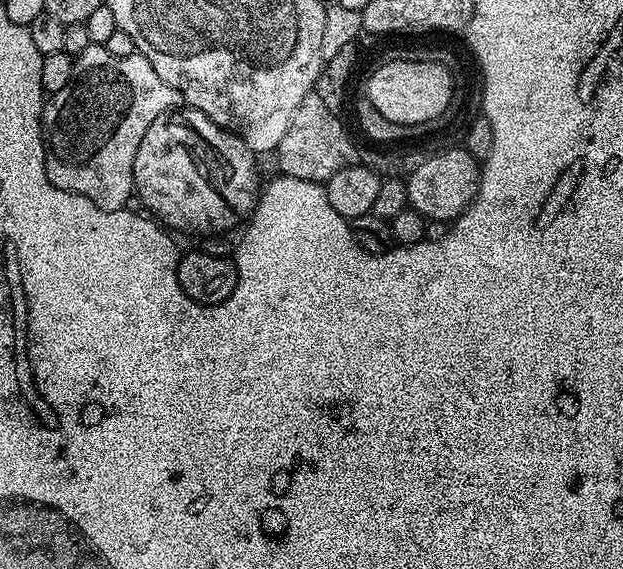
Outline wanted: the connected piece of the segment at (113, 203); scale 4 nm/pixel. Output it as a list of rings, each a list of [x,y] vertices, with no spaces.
[[[88,45],[75,57],[67,87],[52,94],[43,105],[41,131],[47,179],[63,191],[91,199],[97,209],[126,208],[135,193],[135,155],[147,127],[181,104],[179,91],[159,79],[155,67],[140,53],[115,58],[104,45]]]

